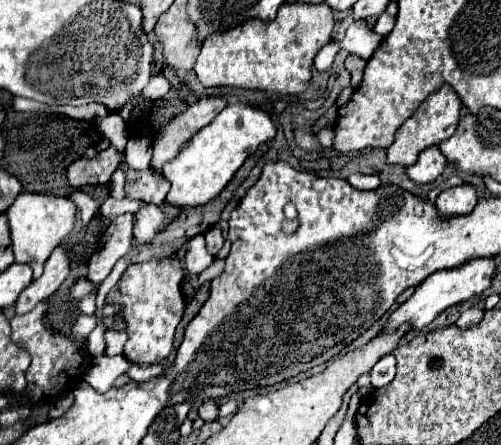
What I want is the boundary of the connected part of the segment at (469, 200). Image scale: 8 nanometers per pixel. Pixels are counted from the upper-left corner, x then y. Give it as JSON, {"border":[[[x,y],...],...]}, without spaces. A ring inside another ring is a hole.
{"border":[[[462,184],[450,190],[444,190],[434,202],[442,216],[462,216],[470,214],[478,202],[476,188],[472,184]]]}

